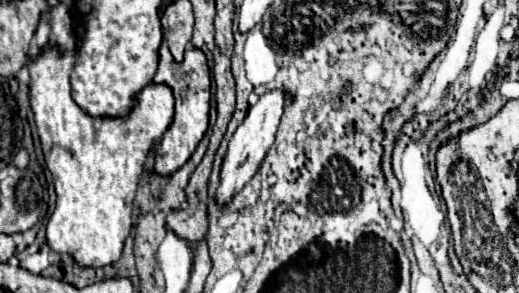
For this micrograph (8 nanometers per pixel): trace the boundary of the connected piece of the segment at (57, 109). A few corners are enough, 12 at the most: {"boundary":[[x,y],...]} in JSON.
{"boundary":[[74,53],[28,61],[54,179],[48,247],[120,259],[148,151],[174,119],[148,85],[124,119],[70,95]]}

